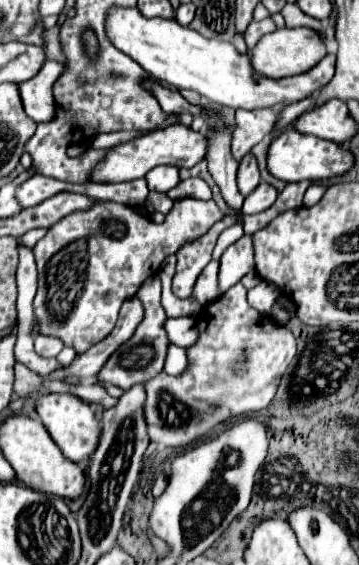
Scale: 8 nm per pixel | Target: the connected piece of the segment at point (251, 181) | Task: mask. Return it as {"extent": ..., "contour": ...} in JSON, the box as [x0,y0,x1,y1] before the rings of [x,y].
{"extent":[237,152,259,196],"contour":[[[249,152],[239,164],[237,186],[239,186],[239,192],[243,196],[247,196],[249,192],[253,192],[257,188],[257,184],[259,184],[259,166],[257,166],[255,156]]]}

